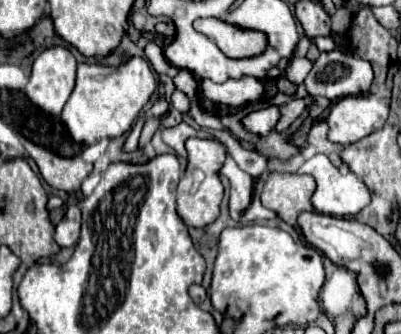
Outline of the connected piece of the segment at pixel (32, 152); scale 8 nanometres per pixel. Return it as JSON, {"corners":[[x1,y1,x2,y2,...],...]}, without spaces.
{"corners":[[18,135,22,145,26,147,28,155,36,161,44,181,52,187,52,189,60,189,60,191,76,191,80,187,80,183,84,181,84,177,92,171,92,163,88,165,80,155,76,157,60,157,54,151,50,151,48,147,36,145,30,139]]}

